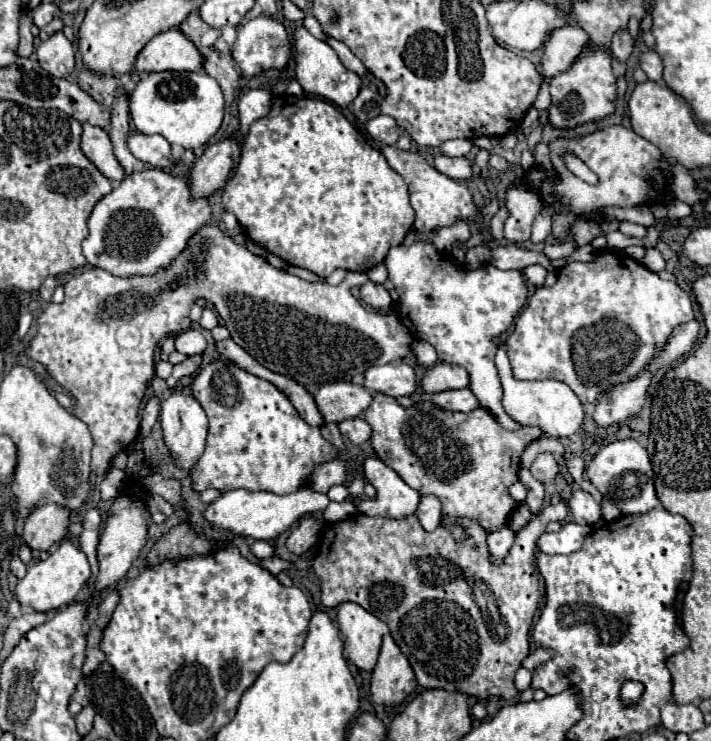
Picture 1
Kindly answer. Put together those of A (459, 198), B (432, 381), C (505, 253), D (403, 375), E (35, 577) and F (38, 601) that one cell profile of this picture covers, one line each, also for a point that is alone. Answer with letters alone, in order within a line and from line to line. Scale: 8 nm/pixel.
A
B
C
D
E F

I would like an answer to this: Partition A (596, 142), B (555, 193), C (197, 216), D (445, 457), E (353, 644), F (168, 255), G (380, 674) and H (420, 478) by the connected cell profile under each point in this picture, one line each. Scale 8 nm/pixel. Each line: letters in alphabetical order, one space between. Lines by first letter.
A B
C F
D H
E
G

